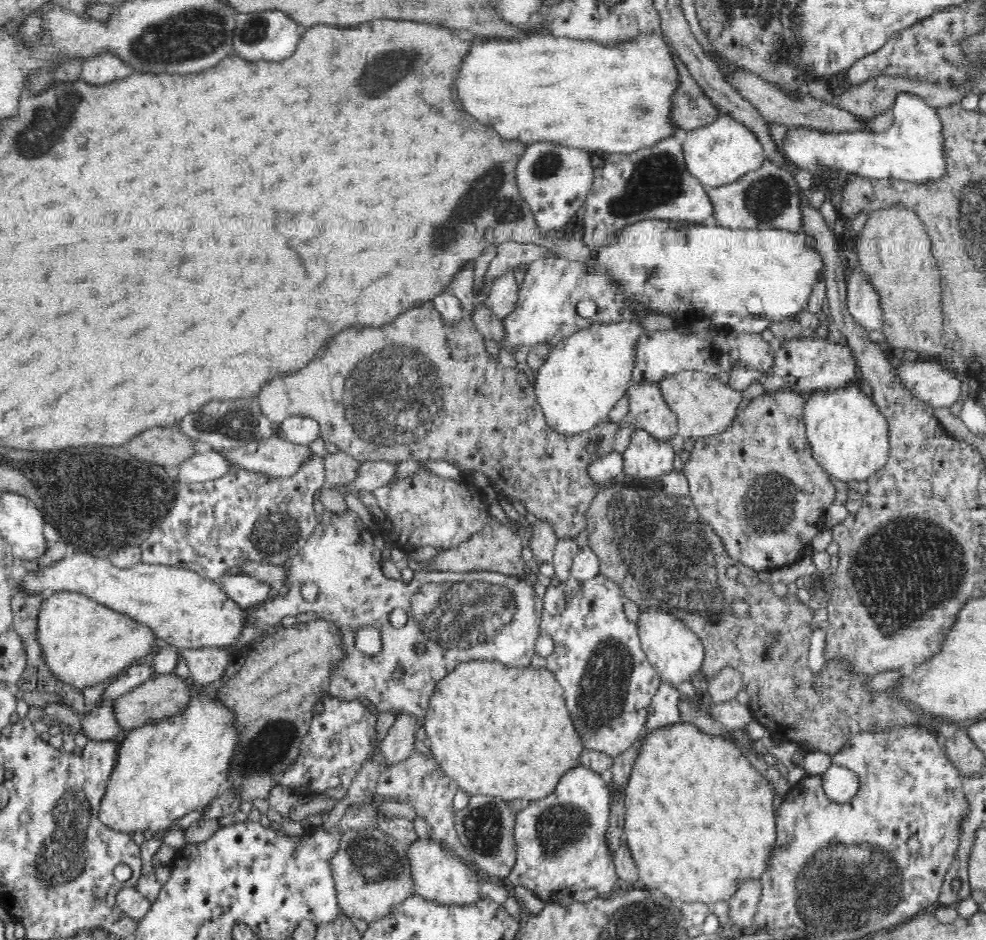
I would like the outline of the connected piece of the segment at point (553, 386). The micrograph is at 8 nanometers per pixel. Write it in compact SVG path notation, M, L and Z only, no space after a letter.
M634 321L592 323L552 346L533 386L548 425L558 433L578 434L608 418L616 402L633 386L638 345L646 332L642 323Z

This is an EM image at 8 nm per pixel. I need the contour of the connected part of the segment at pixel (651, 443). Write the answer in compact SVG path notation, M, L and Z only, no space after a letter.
M636 429L632 434L632 438L630 438L630 442L621 454L623 458L623 473L639 479L656 479L662 474L670 472L673 469L674 456L676 455L672 447L673 445L669 442L658 442L647 432Z

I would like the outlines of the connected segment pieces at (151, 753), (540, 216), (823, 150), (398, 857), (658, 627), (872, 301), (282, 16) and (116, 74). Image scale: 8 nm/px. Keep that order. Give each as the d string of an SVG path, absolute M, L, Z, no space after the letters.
M189 688L190 690L190 702L186 708L182 708L178 714L174 716L168 716L168 718L156 718L156 720L148 720L146 724L143 724L139 727L134 727L132 730L129 730L127 733L123 734L120 739L117 740L118 752L116 752L116 759L114 759L113 769L111 770L105 794L102 798L100 804L99 817L102 822L104 822L108 827L114 828L118 831L126 831L126 833L134 834L136 832L145 832L147 829L151 830L155 836L160 835L166 830L170 830L177 825L179 819L183 818L185 815L203 809L206 806L210 799L215 797L215 794L218 794L220 786L228 780L228 774L232 770L232 764L234 764L234 758L237 756L237 753L241 750L243 746L243 736L236 724L239 722L237 718L237 712L233 708L229 708L223 700L219 697L219 694L214 690L214 694L210 692L200 692L196 688Z
M530 141L530 146L518 162L516 181L543 232L562 229L585 205L594 180L593 163L593 152L588 149L550 141Z
M900 94L892 108L894 119L891 127L882 132L852 131L840 134L820 134L805 126L791 127L784 140L784 153L798 165L812 169L817 174L820 165L845 170L848 174L855 174L860 178L873 180L902 180L910 184L934 184L946 176L946 140L944 138L942 119L933 106L926 104L921 98L913 94Z
M378 829L345 830L337 842L335 851L329 856L327 866L334 883L337 906L353 920L359 918L369 923L378 917L383 917L394 905L412 894L410 863L407 860L405 846Z
M650 605L639 611L636 624L641 647L648 661L658 669L662 682L670 682L677 688L685 681L690 680L695 684L699 681L699 668L705 649L701 638L680 617L656 605Z
M857 269L846 281L847 307L854 320L868 331L881 331L884 326L884 311L880 297L868 275Z
M258 11L236 16L234 30L234 54L250 61L279 61L294 52L300 40L300 25L282 11Z
M100 54L90 60L94 62L84 62L80 72L80 78L90 86L104 86L118 78L126 78L130 76L130 72L134 72L129 66L122 66L123 62L116 60L111 54Z

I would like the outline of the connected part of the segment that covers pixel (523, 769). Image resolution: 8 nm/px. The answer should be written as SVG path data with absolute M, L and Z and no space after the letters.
M488 659L460 662L444 678L438 679L423 726L432 743L430 750L434 759L462 791L469 795L495 796L508 803L522 800L526 804L550 794L562 774L578 766L584 750L555 675L532 664L511 667Z

